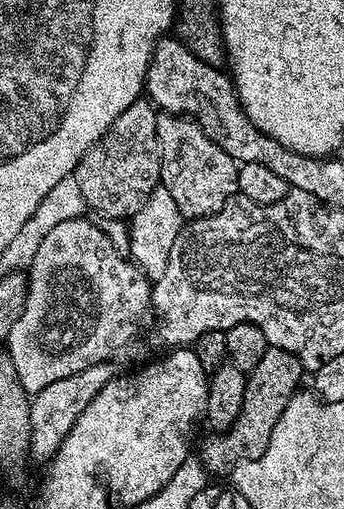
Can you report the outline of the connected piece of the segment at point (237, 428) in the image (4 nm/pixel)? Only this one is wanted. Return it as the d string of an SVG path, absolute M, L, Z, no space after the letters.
M276 346L267 347L265 356L261 356L261 364L257 364L257 368L247 374L245 400L241 400L241 412L237 420L233 420L228 430L212 433L212 438L205 439L203 447L197 450L199 462L208 475L230 476L237 464L258 458L265 448L269 448L269 436L273 436L273 428L277 428L277 420L281 420L285 404L289 404L289 400L300 389L299 377L304 377L304 374L297 356Z

